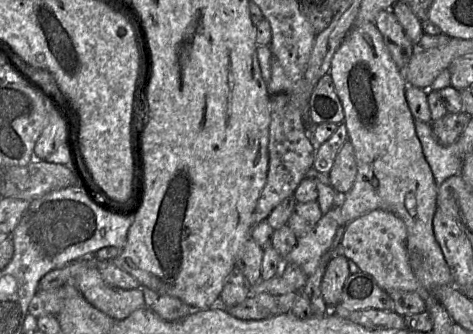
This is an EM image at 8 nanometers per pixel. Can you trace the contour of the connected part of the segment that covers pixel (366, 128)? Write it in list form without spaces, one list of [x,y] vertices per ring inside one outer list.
[[[374,22],[353,26],[335,52],[329,73],[344,109],[349,140],[352,142],[357,164],[357,174],[352,189],[345,194],[335,194],[335,206],[341,207],[337,223],[346,226],[356,218],[381,209],[400,217],[407,227],[406,249],[412,269],[428,290],[443,285],[455,285],[450,268],[433,230],[433,217],[437,210],[437,184],[423,154],[416,134],[415,118],[411,113],[405,91],[409,85],[396,65]]]

